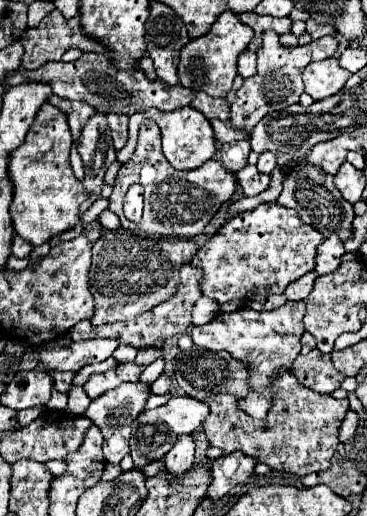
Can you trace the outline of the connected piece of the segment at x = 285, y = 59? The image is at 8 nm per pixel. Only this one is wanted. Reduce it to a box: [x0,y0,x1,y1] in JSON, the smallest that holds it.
[230,34,336,132]

